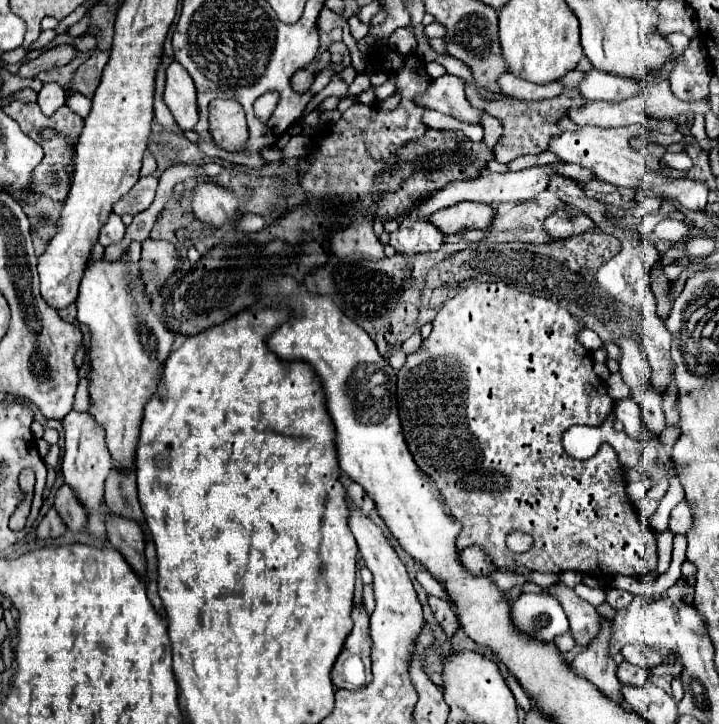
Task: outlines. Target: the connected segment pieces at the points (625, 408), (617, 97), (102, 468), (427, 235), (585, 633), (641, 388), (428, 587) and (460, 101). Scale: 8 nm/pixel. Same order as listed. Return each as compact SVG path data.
M631 397L621 399L615 405L615 417L625 425L627 435L633 435L633 437L639 435L637 431L641 429L641 411L639 411L639 405Z
M597 69L587 71L585 79L581 81L581 95L587 97L589 101L623 101L629 99L637 93L641 93L643 87L639 81L633 79L619 79L617 75L601 73Z
M71 411L63 419L65 425L65 455L63 455L63 477L65 483L75 491L77 499L87 511L87 533L97 537L99 541L107 541L105 533L105 477L111 469L111 455L103 441L103 429L93 421L89 413Z
M405 217L405 221L401 221L401 227L391 233L391 247L397 253L405 255L437 251L441 243L443 233L437 227L429 225L429 221L417 217Z
M561 581L549 585L545 591L563 605L577 645L587 647L589 641L593 641L601 629L601 615L597 613L597 609L591 603L579 599L575 591L565 587Z
M619 337L619 347L623 353L621 359L621 377L623 381L631 387L633 391L633 399L643 405L643 395L653 387L651 383L651 367L647 357L639 351L639 347L635 345L633 339L627 337Z
M417 569L417 581L419 581L419 585L421 585L429 595L435 595L435 597L441 597L441 599L447 599L447 601L449 601L447 591L445 591L427 571Z
M439 77L429 85L429 91L425 91L425 97L417 97L417 103L425 109L433 109L445 115L451 115L465 123L479 123L481 109L475 109L465 99L463 81L459 77Z

